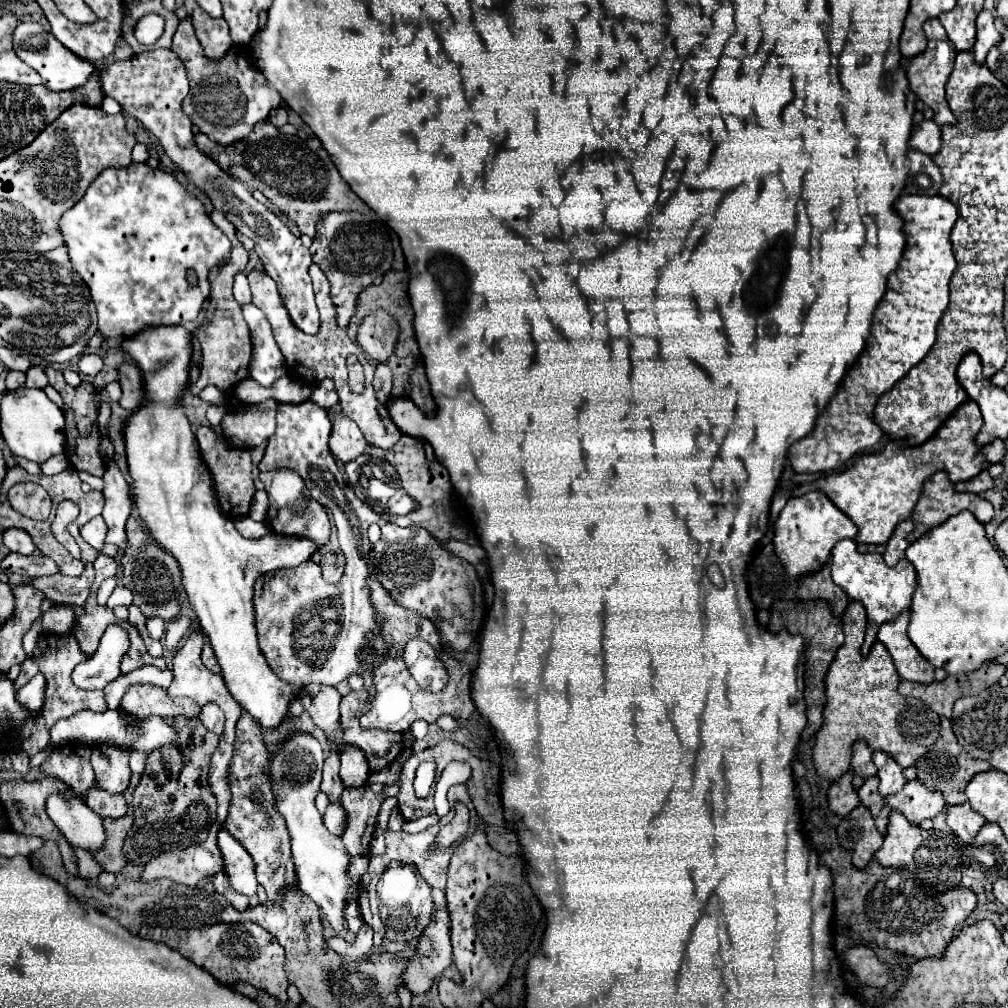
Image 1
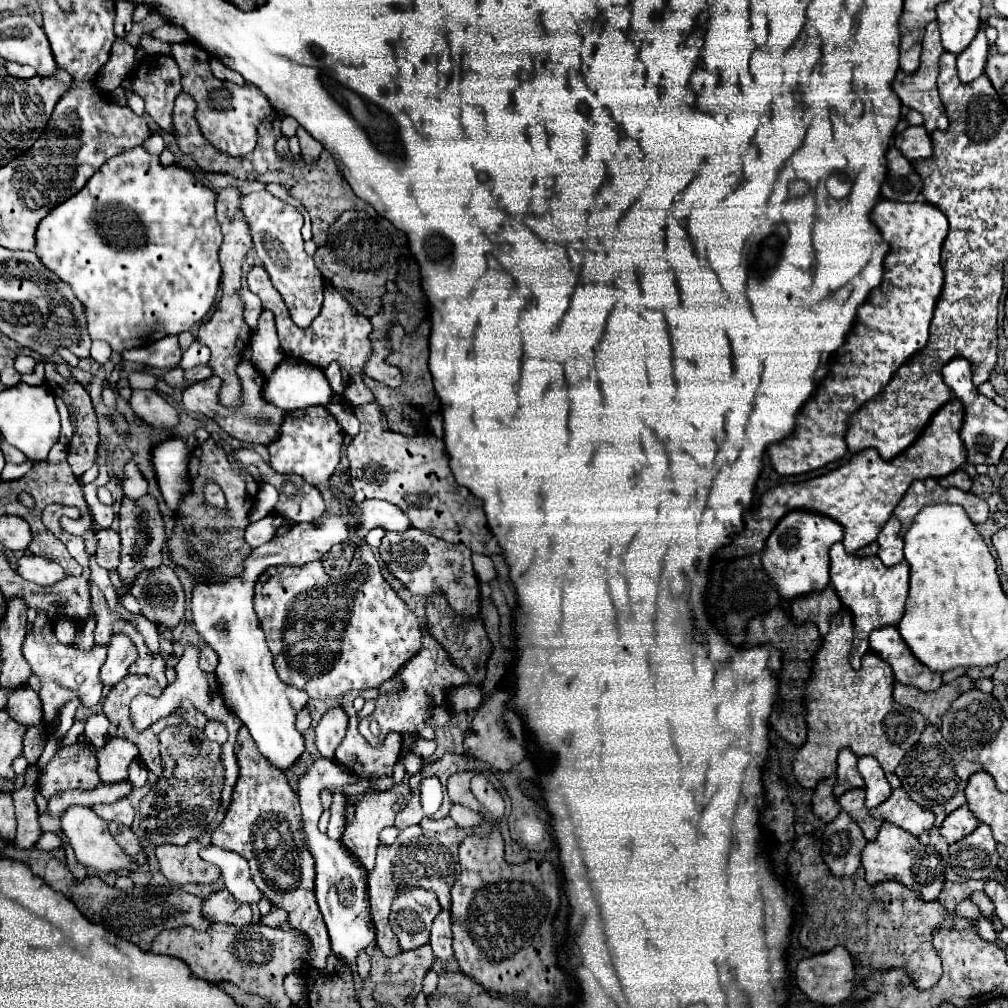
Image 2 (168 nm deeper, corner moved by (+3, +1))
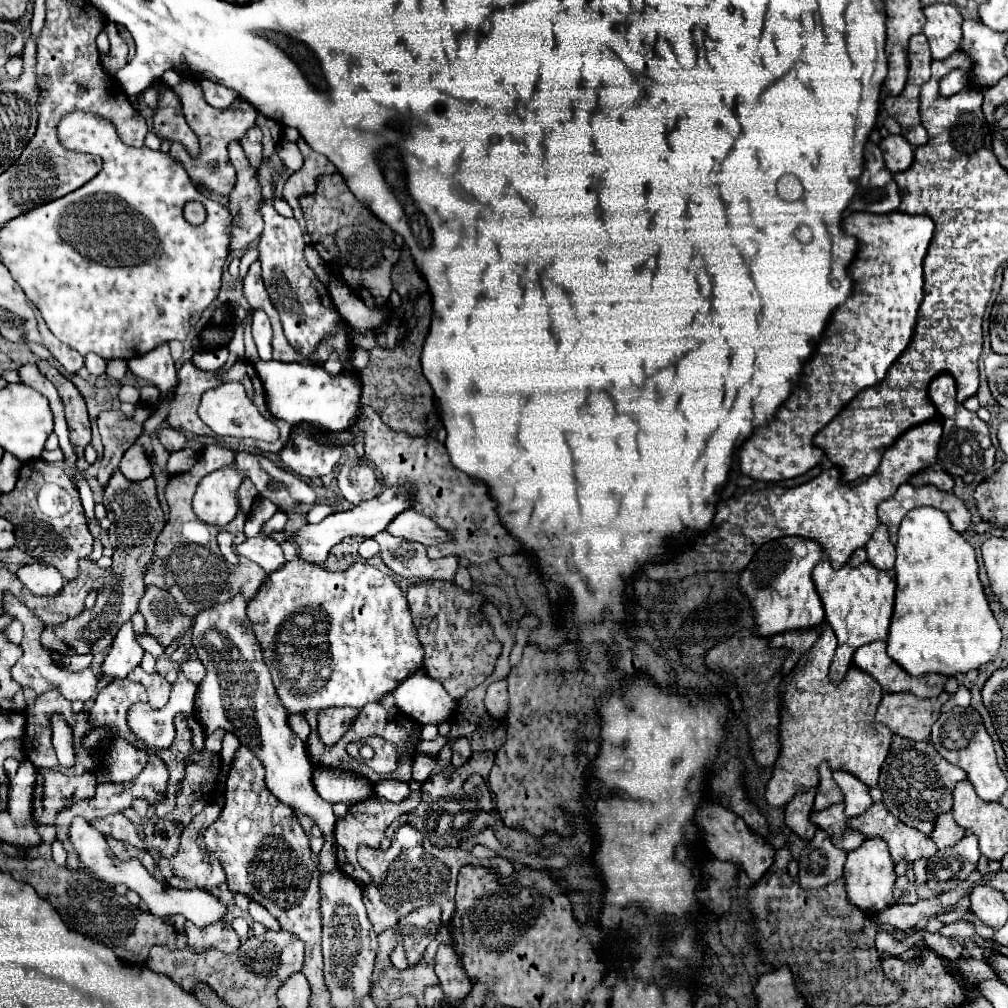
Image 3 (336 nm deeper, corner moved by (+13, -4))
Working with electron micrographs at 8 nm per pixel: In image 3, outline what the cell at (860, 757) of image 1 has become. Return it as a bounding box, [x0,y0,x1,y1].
[814,764,842,810]

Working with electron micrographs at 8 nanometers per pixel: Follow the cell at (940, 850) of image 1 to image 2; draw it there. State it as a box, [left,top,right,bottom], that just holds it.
[862,821,944,901]

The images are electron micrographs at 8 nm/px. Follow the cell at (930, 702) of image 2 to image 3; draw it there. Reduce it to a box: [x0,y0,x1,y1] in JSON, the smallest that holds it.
[876,692,950,742]

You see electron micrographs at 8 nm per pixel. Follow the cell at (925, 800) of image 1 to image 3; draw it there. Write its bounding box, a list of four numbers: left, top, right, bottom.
[848,802,938,864]

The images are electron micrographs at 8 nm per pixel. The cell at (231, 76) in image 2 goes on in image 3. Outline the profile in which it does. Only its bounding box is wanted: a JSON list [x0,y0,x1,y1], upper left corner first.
[200,80,238,108]

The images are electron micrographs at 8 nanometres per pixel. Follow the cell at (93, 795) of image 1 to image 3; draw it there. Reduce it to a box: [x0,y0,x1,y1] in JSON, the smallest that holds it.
[92,814,146,850]

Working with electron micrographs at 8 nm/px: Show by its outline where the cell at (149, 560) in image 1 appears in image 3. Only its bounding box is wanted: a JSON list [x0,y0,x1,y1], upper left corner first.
[140,586,192,648]

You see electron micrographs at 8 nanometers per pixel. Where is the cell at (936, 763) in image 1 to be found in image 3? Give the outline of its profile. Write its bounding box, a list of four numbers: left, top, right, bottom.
[878,736,966,834]

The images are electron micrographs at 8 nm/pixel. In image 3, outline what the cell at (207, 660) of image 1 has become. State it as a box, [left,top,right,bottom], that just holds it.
[180,658,206,684]

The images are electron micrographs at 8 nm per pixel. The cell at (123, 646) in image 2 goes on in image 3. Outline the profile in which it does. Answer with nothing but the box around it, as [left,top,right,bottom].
[104,622,144,678]

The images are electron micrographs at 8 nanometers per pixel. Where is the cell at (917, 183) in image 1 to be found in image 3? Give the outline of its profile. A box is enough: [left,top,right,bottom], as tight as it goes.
[848,142,900,214]

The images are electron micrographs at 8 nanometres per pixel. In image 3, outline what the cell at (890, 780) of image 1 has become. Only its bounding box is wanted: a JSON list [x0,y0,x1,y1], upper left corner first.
[832,770,872,818]

